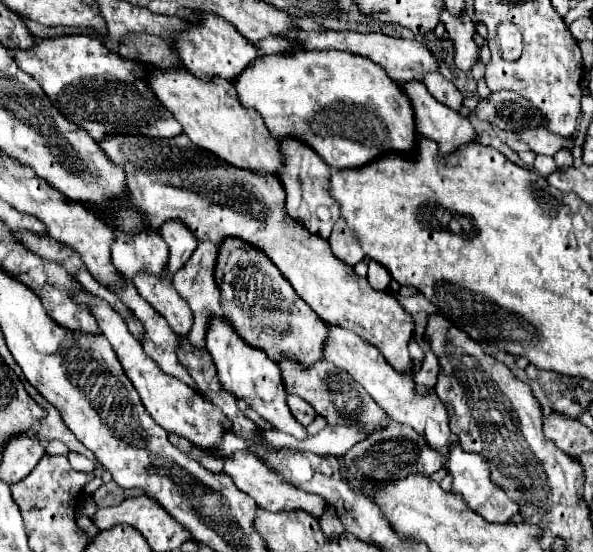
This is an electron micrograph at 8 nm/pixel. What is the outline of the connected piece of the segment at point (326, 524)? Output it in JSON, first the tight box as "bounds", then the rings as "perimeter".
{"bounds":[320,506,344,536],"perimeter":[[[334,506],[326,508],[324,516],[320,518],[320,524],[322,524],[322,530],[326,532],[326,536],[340,536],[340,532],[344,532],[344,526],[342,526]]]}

